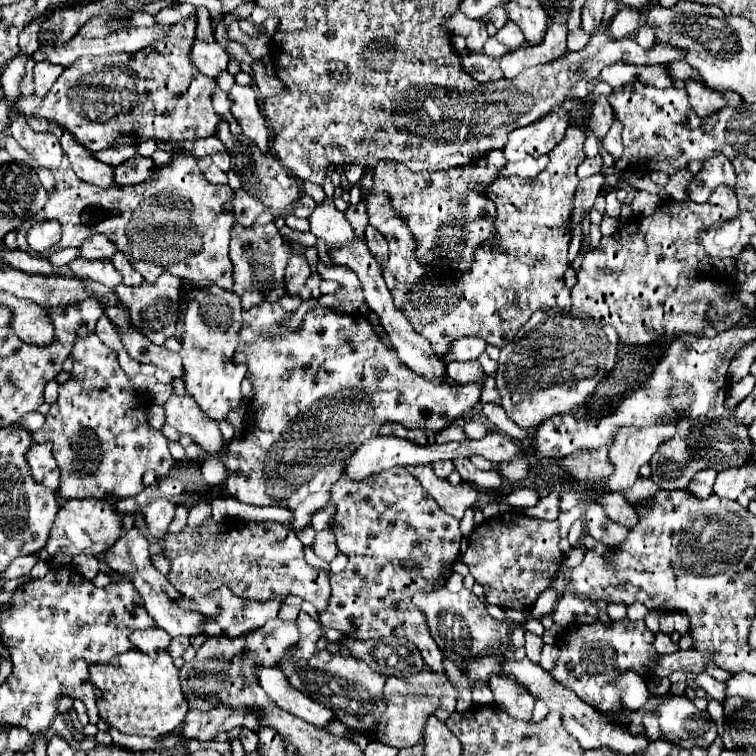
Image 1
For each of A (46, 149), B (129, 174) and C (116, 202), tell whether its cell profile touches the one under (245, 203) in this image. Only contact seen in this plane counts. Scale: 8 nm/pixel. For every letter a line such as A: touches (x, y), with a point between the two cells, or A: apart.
A: apart
B: apart
C: touches (233, 208)

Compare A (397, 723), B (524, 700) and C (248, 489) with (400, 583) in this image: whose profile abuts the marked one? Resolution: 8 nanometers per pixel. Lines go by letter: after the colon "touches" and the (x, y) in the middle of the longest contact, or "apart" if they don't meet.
A: touches (435, 671)
B: apart
C: touches (330, 488)

